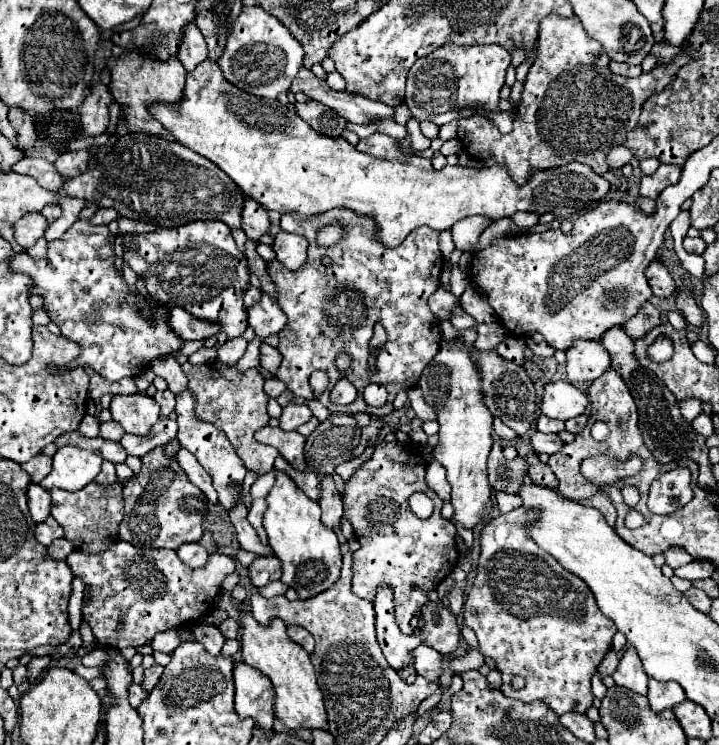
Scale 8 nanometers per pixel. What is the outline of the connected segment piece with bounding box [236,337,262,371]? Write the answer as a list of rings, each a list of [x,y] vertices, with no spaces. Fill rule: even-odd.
[[[254,337],[250,343],[248,343],[248,347],[246,347],[246,353],[242,355],[242,359],[236,363],[236,367],[238,369],[242,369],[242,371],[246,371],[246,369],[252,369],[252,367],[258,367],[260,363],[258,363],[258,357],[260,357],[260,339],[258,337]]]

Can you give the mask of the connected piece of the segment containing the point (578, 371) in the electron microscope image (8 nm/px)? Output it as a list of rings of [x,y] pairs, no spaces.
[[[576,341],[576,345],[566,351],[566,371],[568,381],[574,385],[592,383],[606,369],[610,369],[610,353],[598,341]]]

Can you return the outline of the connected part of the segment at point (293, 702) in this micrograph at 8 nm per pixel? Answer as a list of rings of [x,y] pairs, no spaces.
[[[220,593],[216,599],[216,607],[228,611],[232,619],[236,619],[242,625],[242,659],[246,665],[258,669],[264,673],[272,685],[274,685],[274,711],[276,717],[288,727],[288,729],[328,729],[326,723],[326,709],[324,709],[324,697],[320,693],[320,687],[316,683],[314,665],[310,663],[310,657],[300,645],[292,643],[286,635],[286,625],[282,621],[272,621],[272,625],[256,625],[252,621],[252,613],[244,609],[232,609],[232,599],[228,593]]]

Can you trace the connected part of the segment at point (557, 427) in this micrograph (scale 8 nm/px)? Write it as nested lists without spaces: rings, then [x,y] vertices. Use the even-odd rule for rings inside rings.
[[[540,415],[538,419],[538,431],[542,433],[560,433],[564,429],[564,421],[558,421],[558,419],[550,419],[546,415]]]

